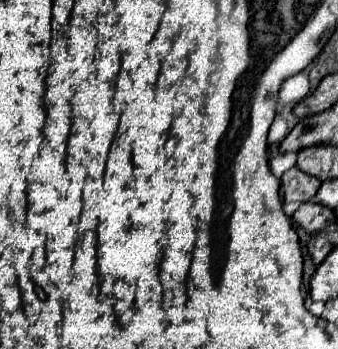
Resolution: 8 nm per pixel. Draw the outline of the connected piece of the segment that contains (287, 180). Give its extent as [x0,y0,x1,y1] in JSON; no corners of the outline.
[280,168,322,207]

